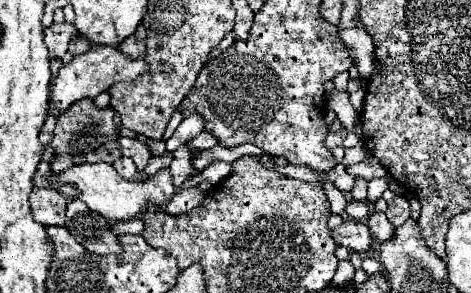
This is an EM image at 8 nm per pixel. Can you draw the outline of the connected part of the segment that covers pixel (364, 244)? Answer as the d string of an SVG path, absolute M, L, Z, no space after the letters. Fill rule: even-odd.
M346 220L338 228L334 228L332 238L336 240L336 244L342 244L344 248L360 252L360 254L368 252L370 244L372 244L368 226L362 222L356 222L356 220Z

